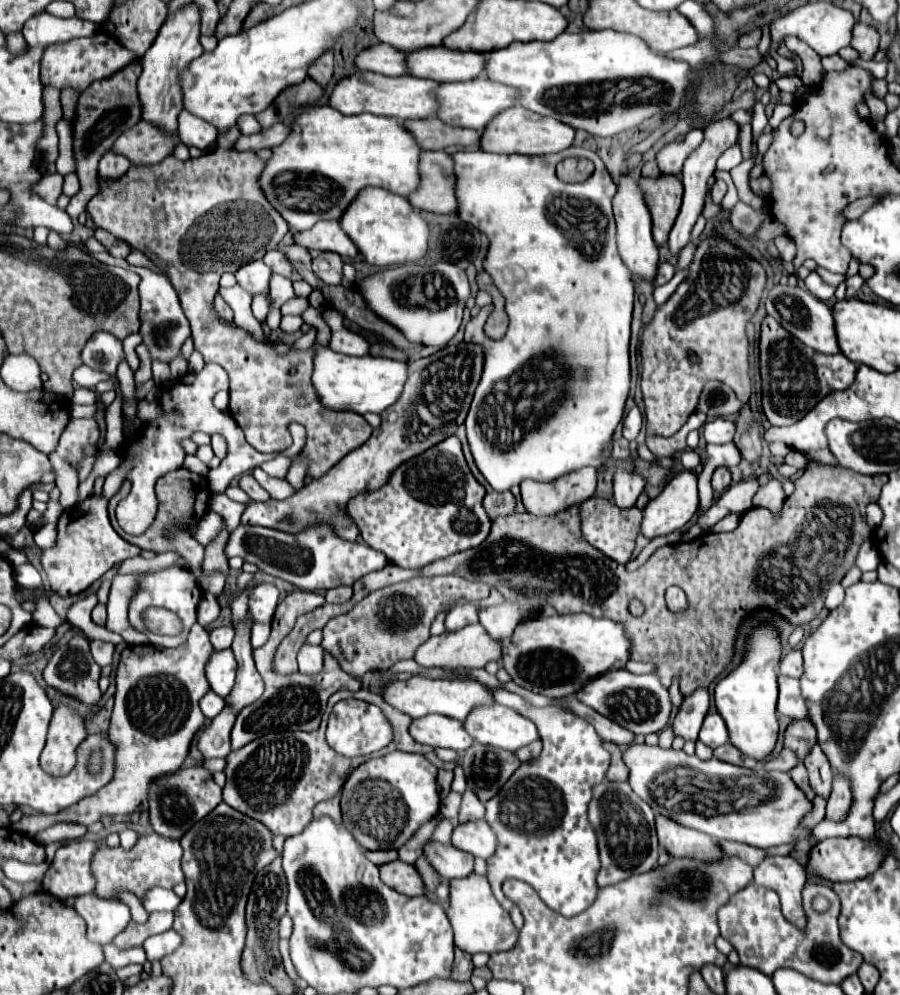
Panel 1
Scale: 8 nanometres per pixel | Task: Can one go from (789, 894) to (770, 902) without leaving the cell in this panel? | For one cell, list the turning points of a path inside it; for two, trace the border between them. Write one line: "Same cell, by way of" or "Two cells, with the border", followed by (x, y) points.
Two cells, with the border (753, 882), (776, 891), (780, 896), (782, 913), (796, 927), (804, 928), (806, 926), (806, 916), (803, 910), (801, 892), (810, 875)

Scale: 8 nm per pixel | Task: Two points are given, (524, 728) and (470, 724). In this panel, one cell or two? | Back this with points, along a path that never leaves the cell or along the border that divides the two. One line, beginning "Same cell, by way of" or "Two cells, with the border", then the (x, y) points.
Same cell, by way of (485, 721)

